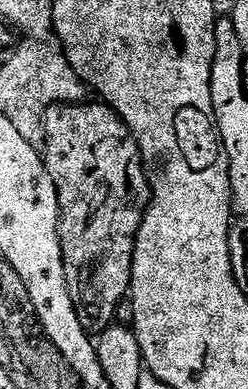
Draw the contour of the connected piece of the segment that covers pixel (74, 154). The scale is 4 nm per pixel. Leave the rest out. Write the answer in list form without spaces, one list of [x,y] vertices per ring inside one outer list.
[[[90,102],[55,103],[46,110],[44,158],[58,194],[58,236],[66,284],[80,325],[87,333],[101,333],[115,322],[114,314],[130,290],[134,246],[142,218],[150,205],[152,183],[142,166],[138,143],[126,128],[126,122],[105,103]]]

